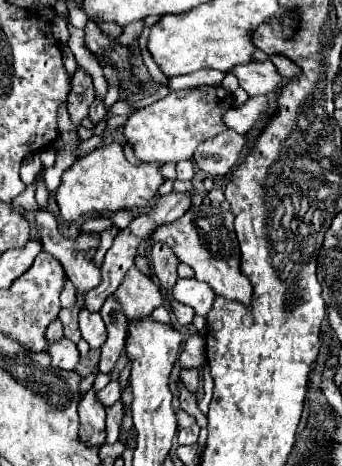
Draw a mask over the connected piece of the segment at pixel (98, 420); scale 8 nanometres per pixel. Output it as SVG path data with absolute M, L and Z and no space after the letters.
M87 391L79 403L79 435L81 443L105 443L105 409L101 403L97 403L95 391Z

